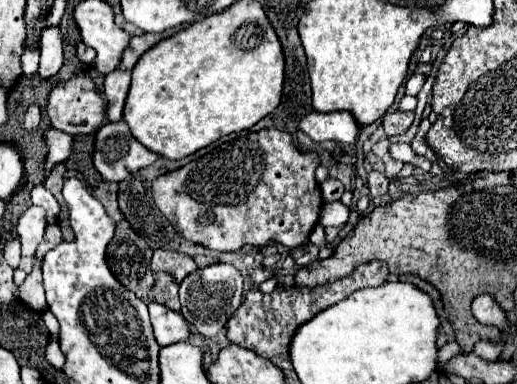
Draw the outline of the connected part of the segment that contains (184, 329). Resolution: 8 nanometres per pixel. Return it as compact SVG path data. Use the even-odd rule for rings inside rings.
M151 302L149 304L149 314L151 314L151 324L155 332L155 340L159 346L183 342L189 336L189 324L179 312L173 312L165 308L163 304Z

